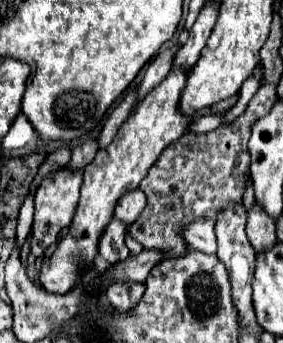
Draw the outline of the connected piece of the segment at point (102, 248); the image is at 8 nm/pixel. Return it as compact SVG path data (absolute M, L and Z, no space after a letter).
M116 216L110 220L110 224L104 228L100 242L98 242L98 254L108 262L116 264L118 260L126 260L130 256L130 250L124 244L124 234L126 234L126 224L122 224Z

